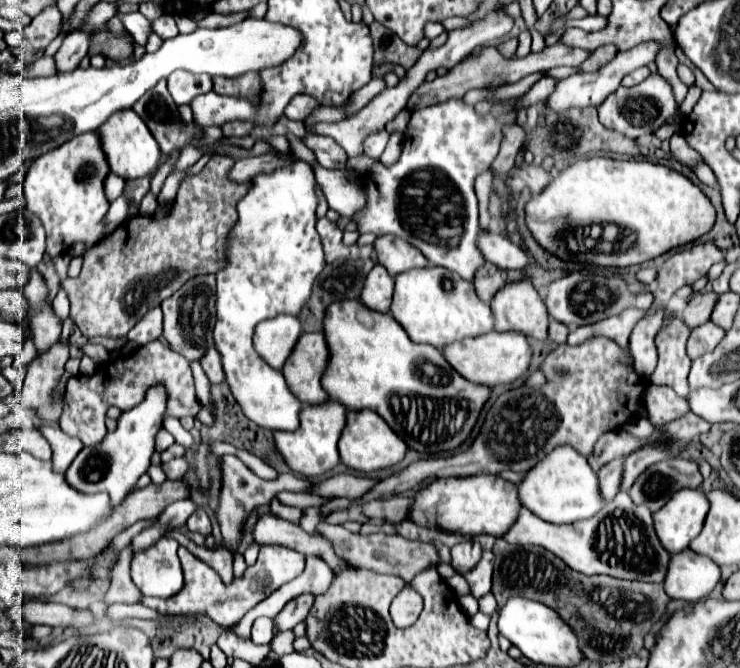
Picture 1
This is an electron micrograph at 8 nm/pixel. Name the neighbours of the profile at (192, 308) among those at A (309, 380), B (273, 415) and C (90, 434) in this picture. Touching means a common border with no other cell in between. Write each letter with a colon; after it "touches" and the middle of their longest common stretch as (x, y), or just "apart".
A: apart
B: touches (216, 309)
C: touches (175, 351)

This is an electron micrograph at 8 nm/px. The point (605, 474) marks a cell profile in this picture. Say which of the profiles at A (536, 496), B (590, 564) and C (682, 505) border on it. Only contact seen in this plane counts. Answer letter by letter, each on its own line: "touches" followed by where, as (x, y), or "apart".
A: touches (598, 488)
B: touches (613, 498)
C: apart

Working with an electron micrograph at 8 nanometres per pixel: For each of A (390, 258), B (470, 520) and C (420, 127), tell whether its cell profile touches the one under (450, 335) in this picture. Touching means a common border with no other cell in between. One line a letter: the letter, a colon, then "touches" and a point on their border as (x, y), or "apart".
A: touches (412, 268)
B: apart
C: touches (454, 271)

